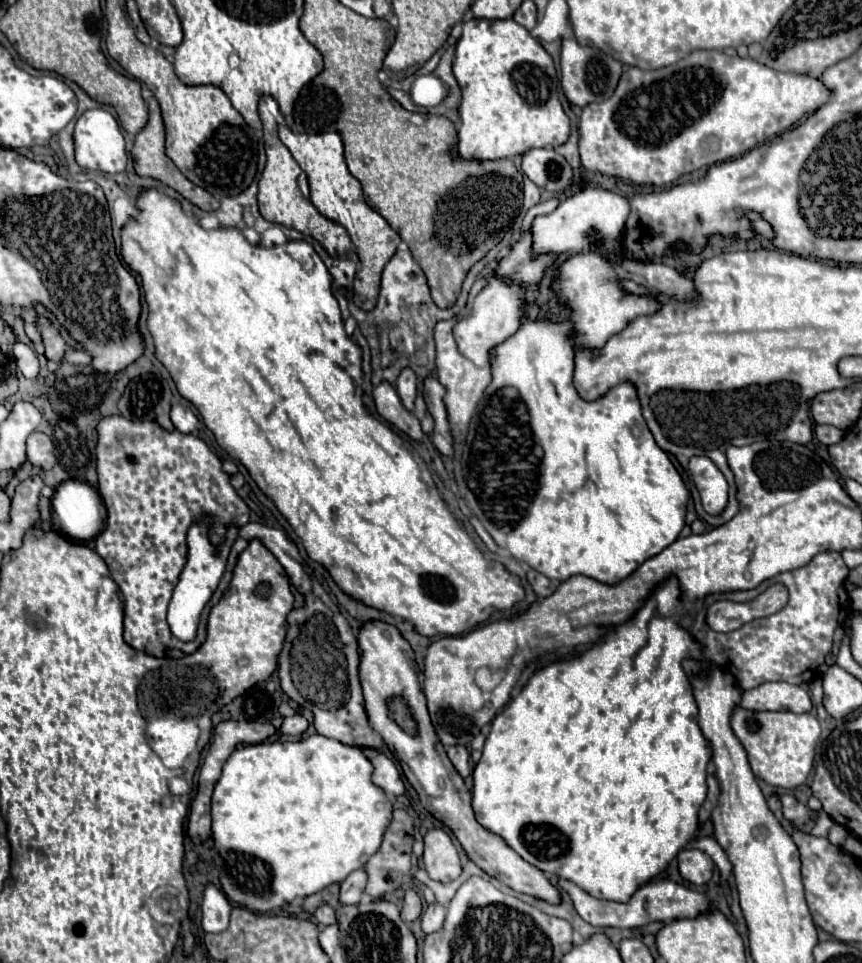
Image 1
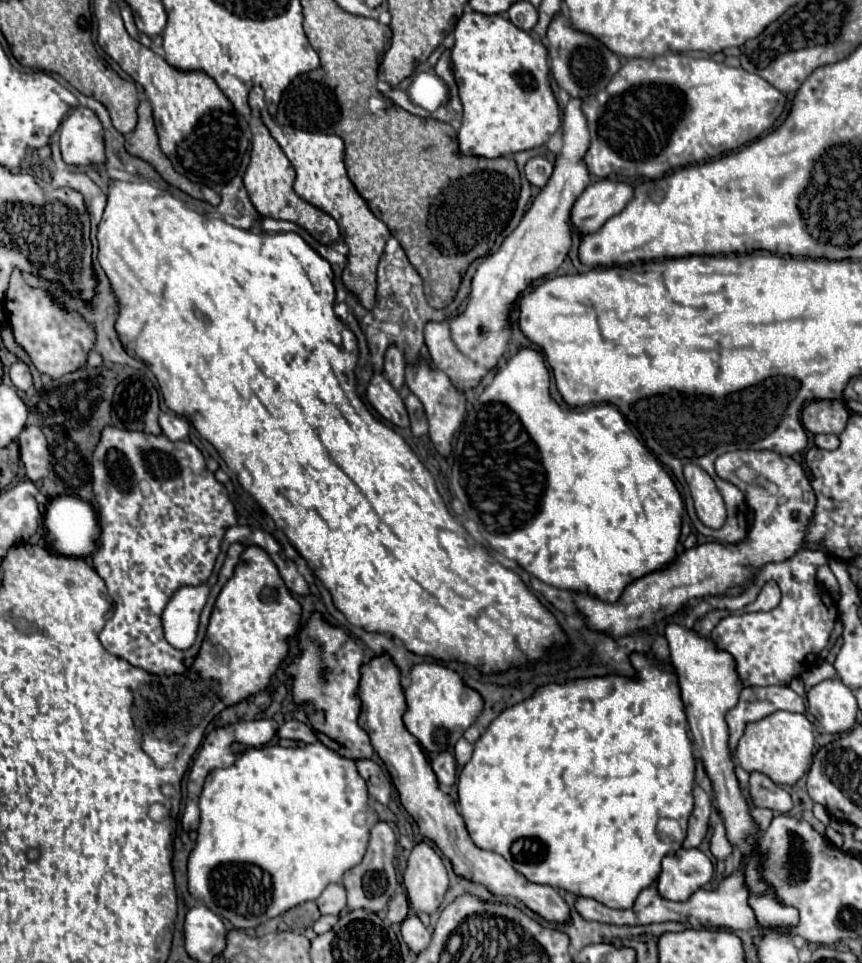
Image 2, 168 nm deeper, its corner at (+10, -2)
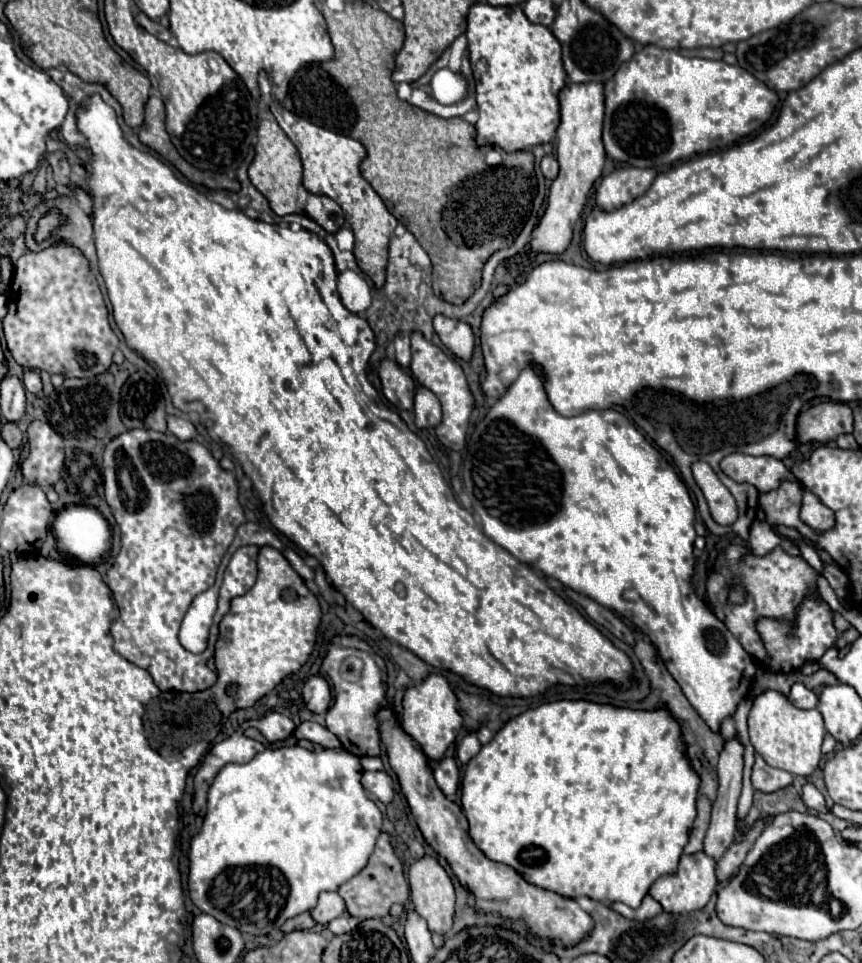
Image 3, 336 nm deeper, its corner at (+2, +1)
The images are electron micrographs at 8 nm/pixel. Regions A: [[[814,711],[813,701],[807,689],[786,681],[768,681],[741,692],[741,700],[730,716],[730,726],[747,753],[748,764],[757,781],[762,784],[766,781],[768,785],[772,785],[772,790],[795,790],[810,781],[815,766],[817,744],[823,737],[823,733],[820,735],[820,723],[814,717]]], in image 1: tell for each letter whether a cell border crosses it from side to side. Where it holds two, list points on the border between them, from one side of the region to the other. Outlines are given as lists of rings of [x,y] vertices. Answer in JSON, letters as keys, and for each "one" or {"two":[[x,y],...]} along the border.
{"A":{"two":[[738,704],[752,710],[790,710],[796,713],[809,711],[813,713]]}}

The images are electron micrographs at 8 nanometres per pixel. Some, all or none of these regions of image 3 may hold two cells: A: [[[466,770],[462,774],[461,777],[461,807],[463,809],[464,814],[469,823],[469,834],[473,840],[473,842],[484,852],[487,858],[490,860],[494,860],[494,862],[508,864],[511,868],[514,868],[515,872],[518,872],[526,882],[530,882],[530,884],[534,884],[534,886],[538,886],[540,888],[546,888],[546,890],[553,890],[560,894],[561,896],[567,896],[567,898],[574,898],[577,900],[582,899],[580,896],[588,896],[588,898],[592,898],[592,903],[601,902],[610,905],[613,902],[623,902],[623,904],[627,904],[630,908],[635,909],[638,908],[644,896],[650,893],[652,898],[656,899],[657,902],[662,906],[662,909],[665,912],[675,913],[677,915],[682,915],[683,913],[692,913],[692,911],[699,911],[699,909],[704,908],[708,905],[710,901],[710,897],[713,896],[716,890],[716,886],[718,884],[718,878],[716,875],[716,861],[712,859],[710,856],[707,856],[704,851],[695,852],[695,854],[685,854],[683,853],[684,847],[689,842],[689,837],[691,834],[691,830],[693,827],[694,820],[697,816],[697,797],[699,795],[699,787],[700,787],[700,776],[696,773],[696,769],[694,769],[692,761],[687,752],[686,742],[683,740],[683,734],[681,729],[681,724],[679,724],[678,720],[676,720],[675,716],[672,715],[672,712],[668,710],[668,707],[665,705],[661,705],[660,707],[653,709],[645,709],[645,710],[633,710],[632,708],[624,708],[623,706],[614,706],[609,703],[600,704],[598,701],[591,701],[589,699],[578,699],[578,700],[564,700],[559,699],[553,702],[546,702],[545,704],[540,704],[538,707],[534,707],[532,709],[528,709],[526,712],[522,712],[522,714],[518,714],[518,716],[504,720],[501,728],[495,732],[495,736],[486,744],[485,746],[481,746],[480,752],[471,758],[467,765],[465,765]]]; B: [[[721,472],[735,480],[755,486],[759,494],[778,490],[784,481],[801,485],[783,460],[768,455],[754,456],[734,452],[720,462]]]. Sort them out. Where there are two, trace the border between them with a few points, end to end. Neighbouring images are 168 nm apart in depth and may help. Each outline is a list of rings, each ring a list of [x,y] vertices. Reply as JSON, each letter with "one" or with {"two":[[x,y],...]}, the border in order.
{"A":{"two":[[682,852],[676,868],[671,873],[662,875],[649,888],[649,892]]},"B":"one"}

